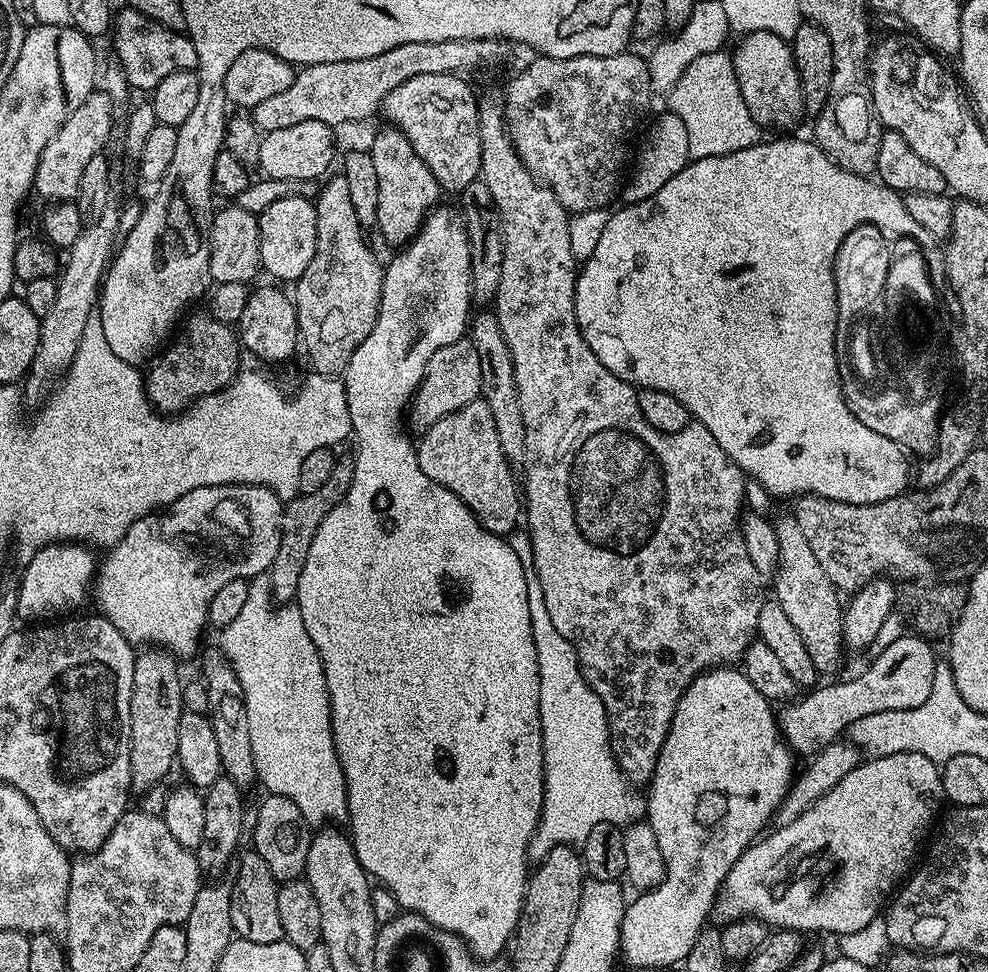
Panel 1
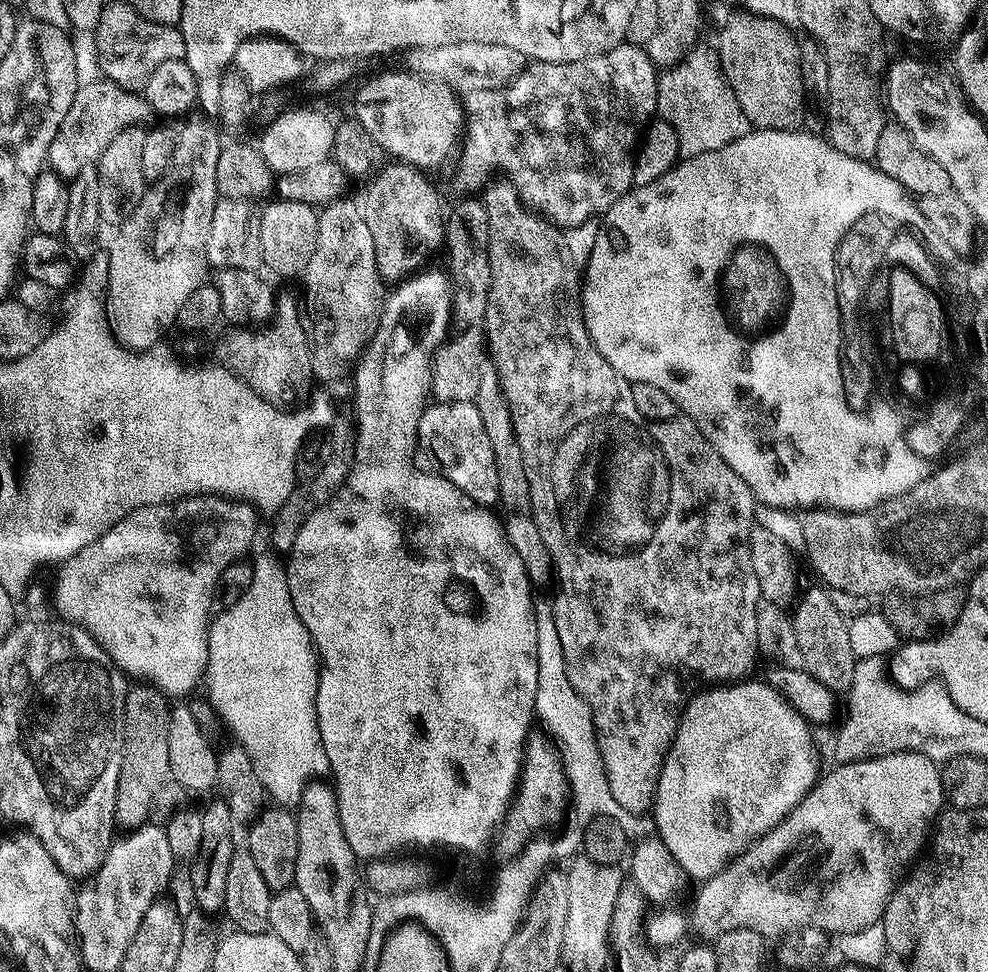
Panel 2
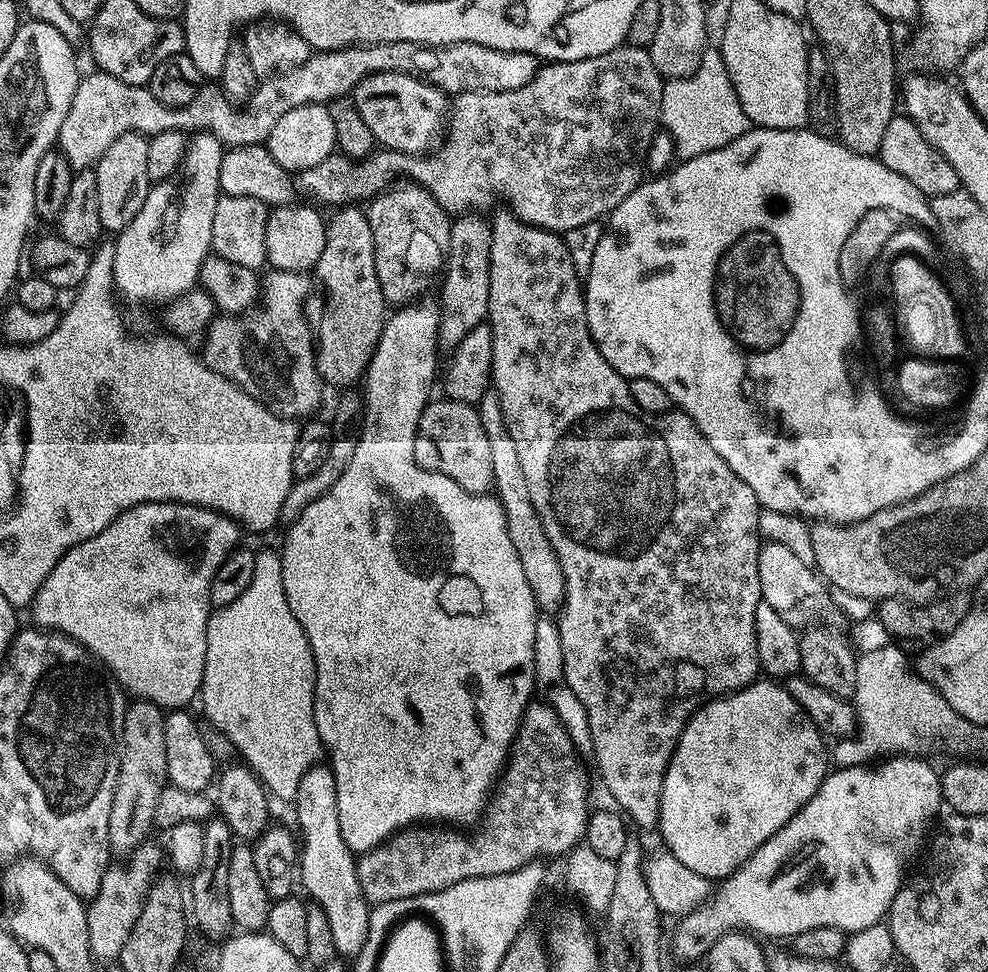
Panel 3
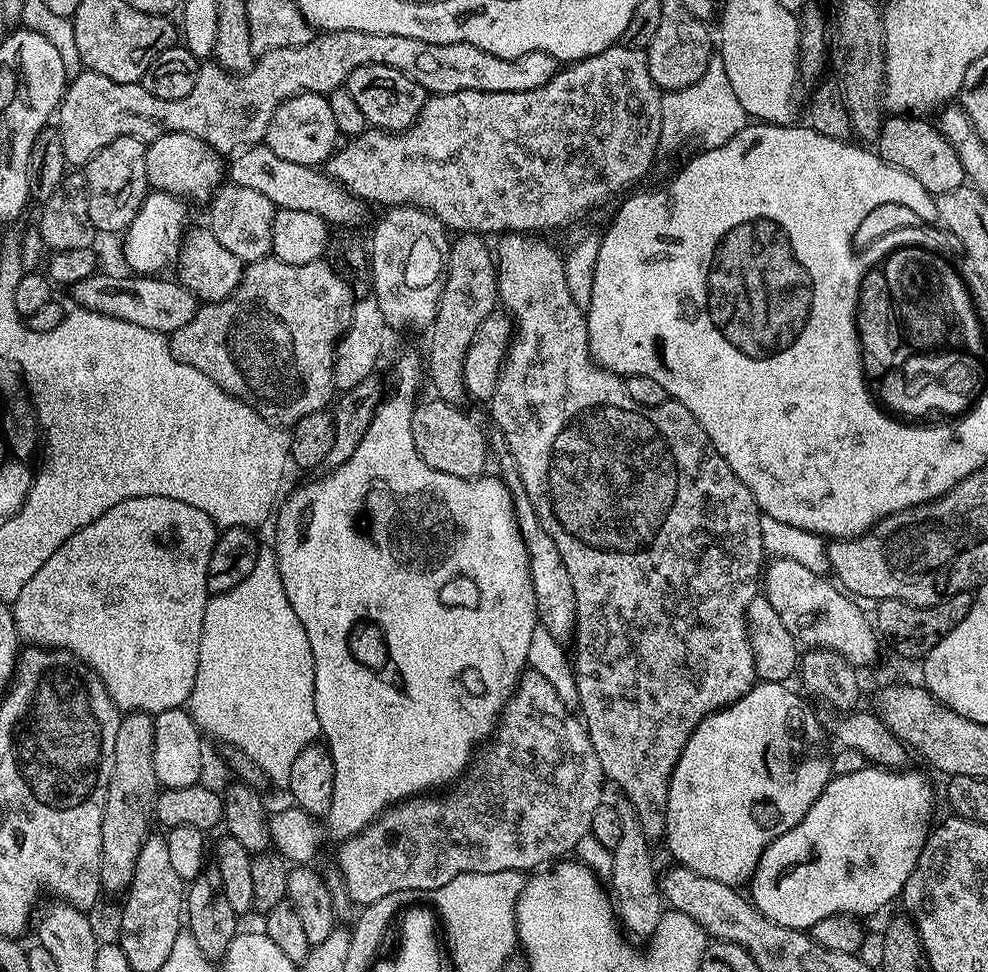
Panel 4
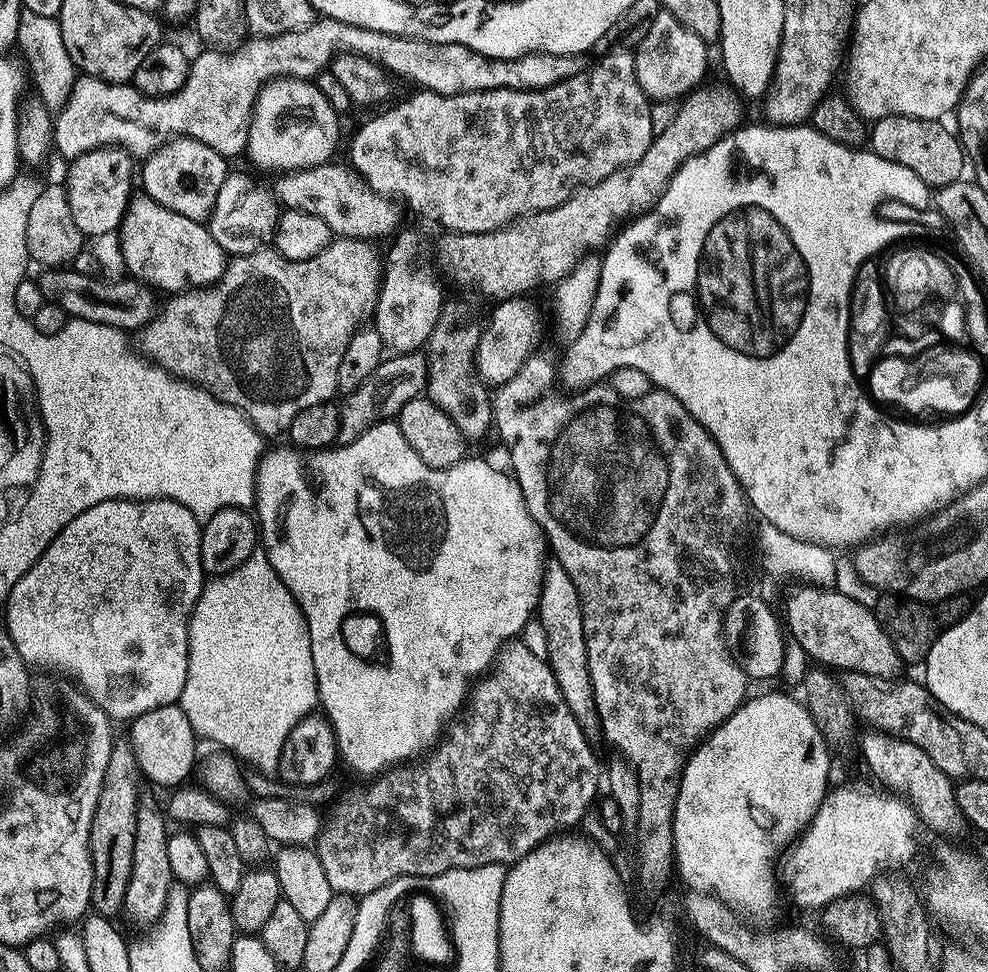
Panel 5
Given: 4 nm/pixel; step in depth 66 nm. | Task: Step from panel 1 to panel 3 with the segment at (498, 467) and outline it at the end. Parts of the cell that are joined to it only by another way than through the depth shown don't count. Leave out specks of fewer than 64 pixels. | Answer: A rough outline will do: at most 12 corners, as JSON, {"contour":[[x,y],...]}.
{"contour":[[433,399],[414,458],[476,496],[496,479],[479,411]]}

